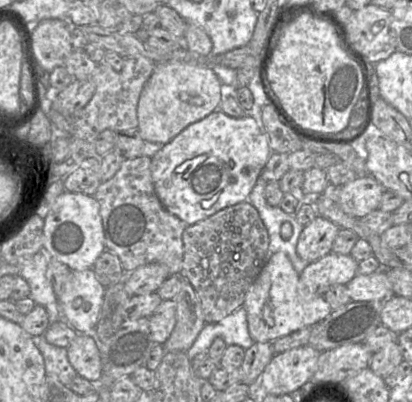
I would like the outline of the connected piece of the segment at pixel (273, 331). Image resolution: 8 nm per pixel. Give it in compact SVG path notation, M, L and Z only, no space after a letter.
M281 251L271 253L259 275L249 287L243 308L246 310L248 331L254 342L272 343L324 319L332 308L321 296L313 296L301 286L299 273L289 257Z

